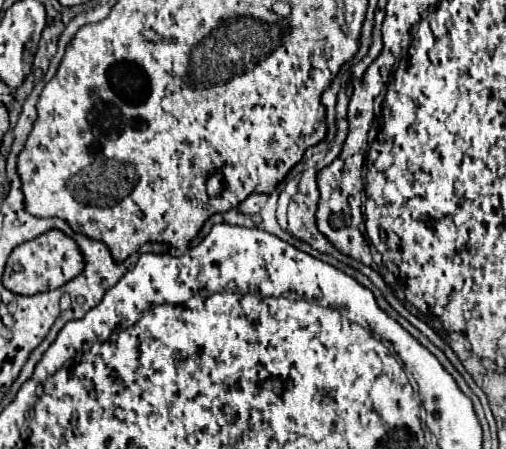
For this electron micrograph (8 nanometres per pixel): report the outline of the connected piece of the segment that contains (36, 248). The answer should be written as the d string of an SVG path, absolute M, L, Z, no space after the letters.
M48 230L34 240L16 246L8 258L4 270L4 286L16 294L38 294L44 290L60 288L84 270L84 256L76 246L74 238L68 238L62 230Z

